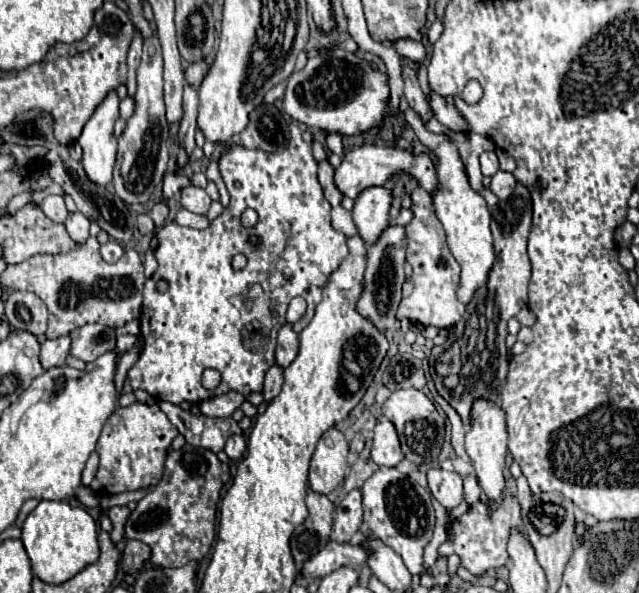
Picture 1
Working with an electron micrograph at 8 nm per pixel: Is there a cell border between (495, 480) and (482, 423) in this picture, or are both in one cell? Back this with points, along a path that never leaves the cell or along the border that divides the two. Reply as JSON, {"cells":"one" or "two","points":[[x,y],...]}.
{"cells":"one","points":[[488,451]]}

